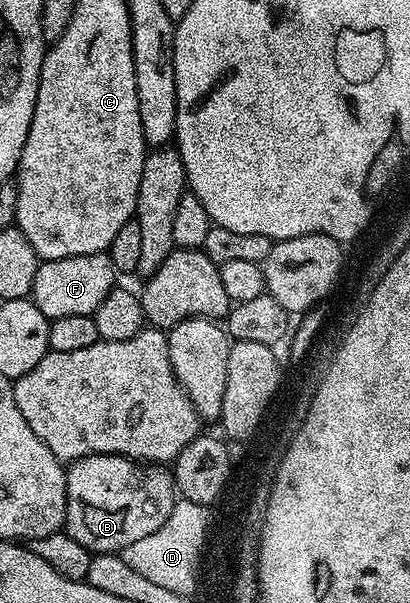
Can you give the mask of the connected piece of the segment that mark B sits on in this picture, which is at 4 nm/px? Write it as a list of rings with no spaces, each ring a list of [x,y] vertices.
[[[88,456],[82,460],[74,460],[68,465],[65,473],[65,485],[67,506],[64,531],[93,554],[98,552],[119,554],[124,548],[131,546],[131,542],[139,542],[139,538],[147,538],[147,534],[159,530],[159,526],[167,522],[167,514],[171,514],[173,505],[179,499],[175,491],[172,471],[161,466],[146,466],[125,456]]]

